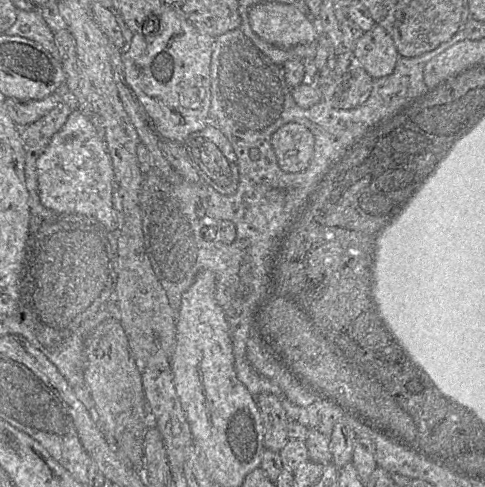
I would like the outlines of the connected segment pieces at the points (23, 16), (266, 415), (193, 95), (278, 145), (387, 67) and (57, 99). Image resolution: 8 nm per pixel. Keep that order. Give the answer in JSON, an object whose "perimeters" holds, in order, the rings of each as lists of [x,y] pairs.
{"perimeters":[[[[39,8],[32,10],[18,10],[15,22],[4,32],[9,36],[21,36],[37,42],[52,57],[61,62],[59,51],[55,45],[54,33],[41,15]]],[[[261,393],[255,398],[264,426],[265,448],[279,453],[289,440],[289,418],[275,395]]],[[[164,4],[164,10],[156,20],[158,25],[154,29],[147,29],[144,25],[144,33],[133,34],[128,50],[121,55],[124,76],[150,117],[158,135],[164,139],[184,143],[191,133],[200,131],[209,124],[211,57],[216,38],[201,33],[184,16],[179,4]]],[[[290,122],[281,126],[271,137],[277,163],[287,173],[307,168],[314,154],[314,137],[302,124]]],[[[376,23],[358,39],[353,54],[373,79],[391,74],[399,56],[391,36]]],[[[54,93],[37,100],[6,97],[4,105],[15,125],[22,127],[36,122],[62,101],[63,98]]]]}

